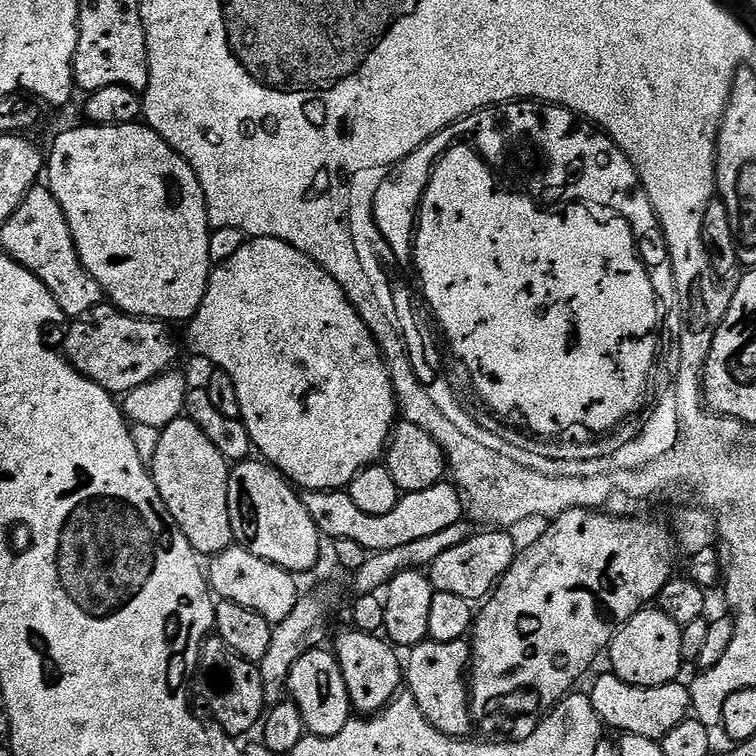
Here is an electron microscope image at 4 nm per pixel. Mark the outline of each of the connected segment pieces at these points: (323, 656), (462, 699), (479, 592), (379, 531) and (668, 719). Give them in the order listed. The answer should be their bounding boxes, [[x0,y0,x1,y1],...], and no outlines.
[[286,647,354,736],[406,639,470,737],[426,530,517,602],[302,482,465,552],[590,674,692,741]]

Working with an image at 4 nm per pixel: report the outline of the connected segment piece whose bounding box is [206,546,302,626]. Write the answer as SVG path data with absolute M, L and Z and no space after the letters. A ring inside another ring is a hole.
M233 546L219 552L217 556L211 557L207 565L206 575L211 591L220 600L229 600L238 606L246 606L246 610L254 610L262 614L268 623L275 626L282 622L282 618L290 615L290 610L294 610L297 600L300 599L301 589L296 589L297 577L293 573L287 572L285 568L274 566L258 554L250 554L250 550Z

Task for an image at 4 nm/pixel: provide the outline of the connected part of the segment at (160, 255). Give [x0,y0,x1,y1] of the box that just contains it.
[46,123,213,322]

